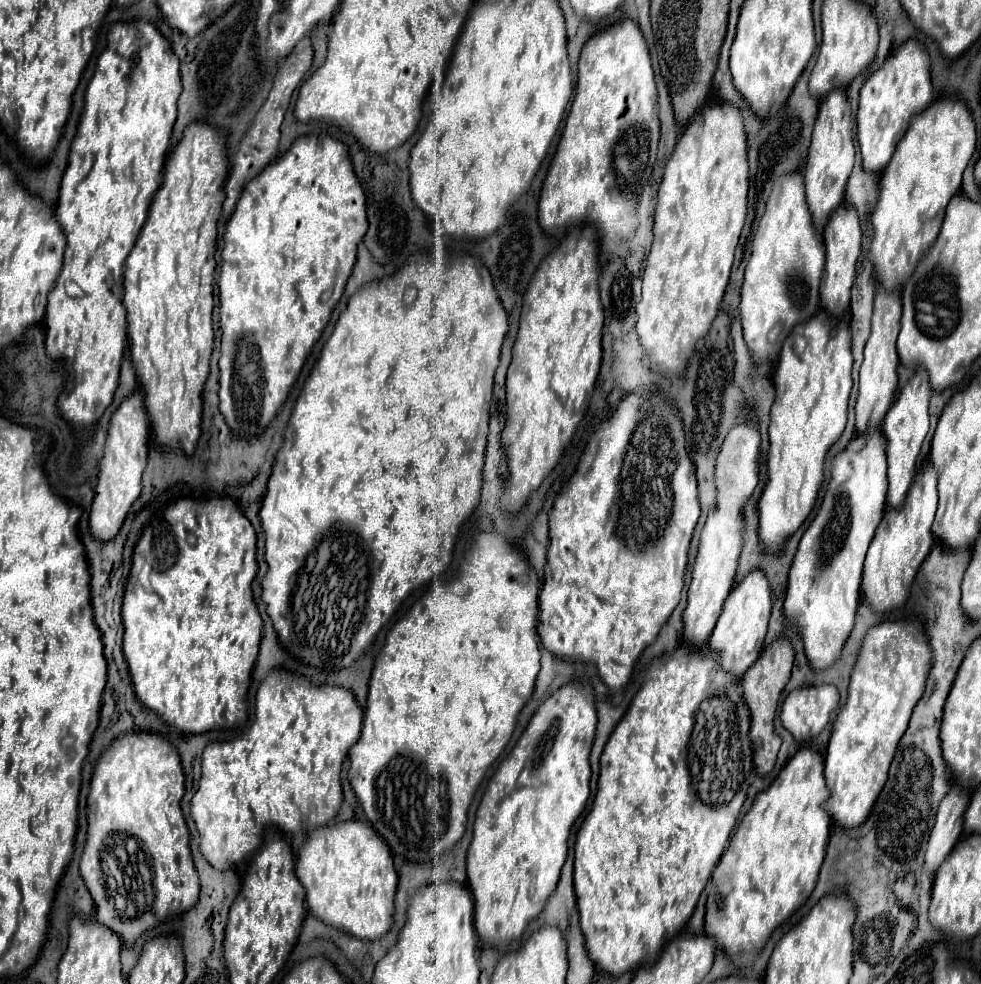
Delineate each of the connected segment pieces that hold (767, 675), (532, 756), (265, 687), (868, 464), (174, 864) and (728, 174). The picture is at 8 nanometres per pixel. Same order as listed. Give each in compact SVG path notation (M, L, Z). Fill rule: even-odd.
M777 637L769 647L765 647L761 651L759 659L743 675L743 699L751 711L751 733L749 735L751 735L751 747L753 747L753 761L755 761L759 775L767 775L773 769L777 751L781 747L781 737L773 729L773 719L775 719L779 695L791 677L793 655L795 655L795 651L793 651L789 639Z
M571 681L537 707L517 745L491 777L477 809L473 839L467 851L467 881L475 899L475 931L483 945L501 945L521 937L527 923L541 913L547 897L555 891L567 859L571 827L589 799L589 753L595 725L597 713L591 685L587 681Z
M275 669L269 677L265 677L263 683L259 685L257 693L255 693L255 719L253 719L251 727L241 737L237 737L233 741L213 741L203 751L201 781L199 781L197 793L191 799L191 817L193 817L195 825L197 825L197 831L199 831L199 837L201 837L201 851L205 855L205 859L211 865L215 865L217 869L225 869L229 865L235 865L239 861L245 861L251 853L255 853L255 849L261 845L261 839L263 839L263 833L265 833L263 829L267 829L271 825L277 827L277 829L281 829L283 835L291 837L297 831L309 831L313 827L319 827L319 825L329 823L337 815L337 811L341 807L341 801L343 801L343 791L341 791L341 779L339 779L339 775L341 775L341 767L343 767L345 757L349 757L351 747L359 741L361 721L363 721L363 711L357 705L355 695L351 691L343 689L343 687L335 687L335 685L313 685L305 677L295 675L295 673L285 673L281 669Z
M865 431L831 461L831 481L821 507L803 533L791 563L783 611L787 619L797 623L805 655L815 671L829 667L841 655L841 647L853 629L865 553L885 511L885 449L887 441L881 431Z
M131 731L125 735L119 735L109 747L107 751L103 751L103 755L97 759L95 769L93 769L93 777L91 777L91 789L89 789L89 797L87 797L87 841L81 853L81 877L95 901L95 917L97 921L101 921L103 925L107 925L109 929L117 931L123 937L125 945L133 945L147 929L155 927L159 919L169 917L169 915L177 915L177 913L185 913L189 911L199 897L199 879L197 879L197 871L193 867L193 859L191 859L191 849L189 849L189 831L181 813L181 797L185 793L185 777L183 777L183 769L181 769L181 761L179 761L179 753L175 751L175 747L159 733L153 731Z
M731 103L705 105L691 117L685 131L677 139L677 145L665 165L663 181L657 191L655 223L653 223L653 247L643 271L643 297L637 305L637 337L645 349L649 369L661 371L671 377L679 377L685 371L685 363L693 353L695 343L707 335L733 265L735 247L747 215L747 143L745 143L743 117Z

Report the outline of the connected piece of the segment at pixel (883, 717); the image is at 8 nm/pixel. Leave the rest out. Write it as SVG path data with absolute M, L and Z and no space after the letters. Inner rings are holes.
M887 621L871 627L863 639L849 681L847 703L833 721L825 755L825 781L831 799L825 809L839 827L859 827L885 785L899 739L911 711L925 691L933 653L919 621Z

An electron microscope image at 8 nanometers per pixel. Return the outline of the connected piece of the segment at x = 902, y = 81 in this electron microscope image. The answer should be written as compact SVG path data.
M909 39L889 53L889 57L873 71L861 87L857 111L857 141L863 169L881 173L889 163L899 139L905 135L909 119L933 101L933 85L929 73L929 55L925 47Z

